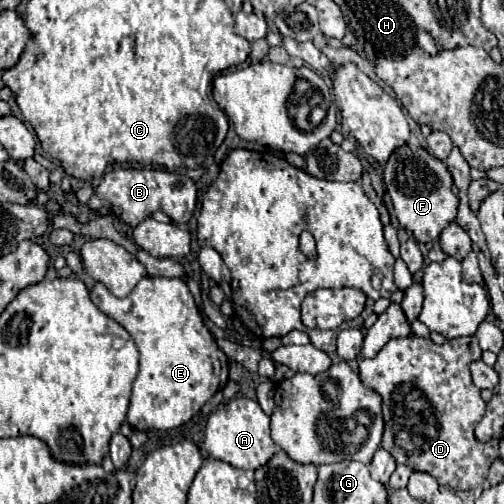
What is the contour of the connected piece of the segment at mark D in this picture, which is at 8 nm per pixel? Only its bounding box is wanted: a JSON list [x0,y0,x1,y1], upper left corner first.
[358,335,498,491]

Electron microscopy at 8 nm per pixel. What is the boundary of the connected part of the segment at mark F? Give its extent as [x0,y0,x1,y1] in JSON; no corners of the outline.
[384,145,460,243]

